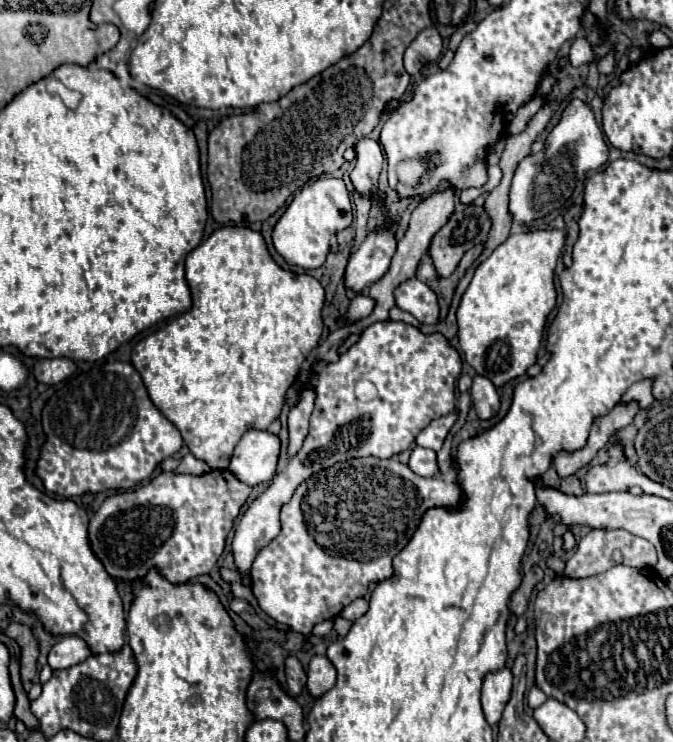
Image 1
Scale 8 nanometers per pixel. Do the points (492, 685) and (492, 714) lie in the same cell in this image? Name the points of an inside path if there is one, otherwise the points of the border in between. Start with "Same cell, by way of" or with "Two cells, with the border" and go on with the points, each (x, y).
Same cell, by way of (492, 700)

